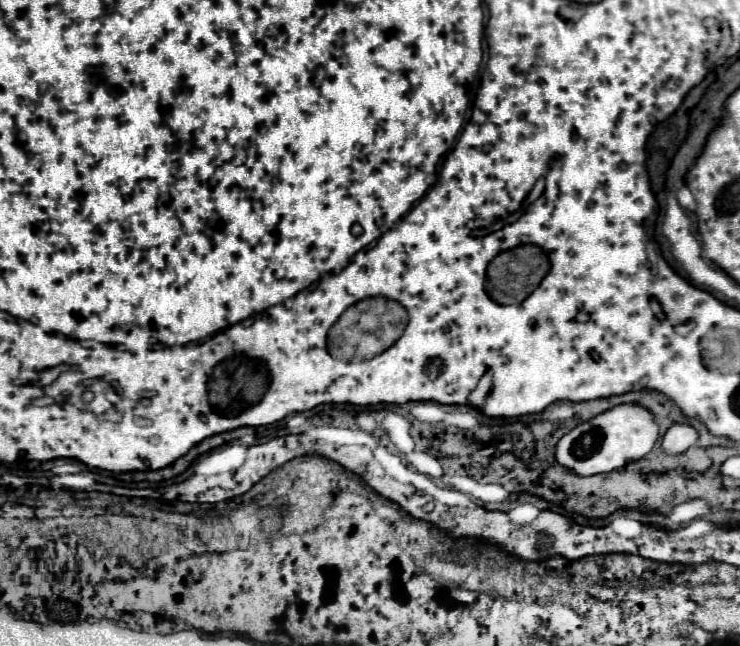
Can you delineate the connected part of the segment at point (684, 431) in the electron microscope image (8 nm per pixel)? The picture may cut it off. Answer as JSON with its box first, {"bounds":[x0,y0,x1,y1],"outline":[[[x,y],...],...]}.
{"bounds":[661,425,697,455],"outline":[[[671,425],[663,435],[661,449],[665,455],[681,455],[697,441],[697,431],[691,425]]]}

